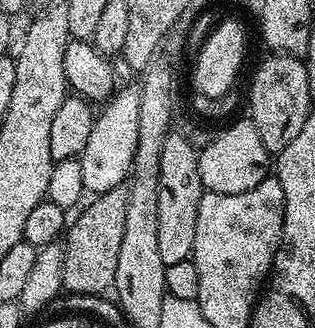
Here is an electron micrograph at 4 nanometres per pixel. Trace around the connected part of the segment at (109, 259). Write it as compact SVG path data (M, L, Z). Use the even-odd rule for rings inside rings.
M127 185L99 193L79 211L80 216L69 225L64 238L66 256L62 272L63 287L73 295L103 295L109 291L116 276L121 239L124 238L125 211L128 208Z

